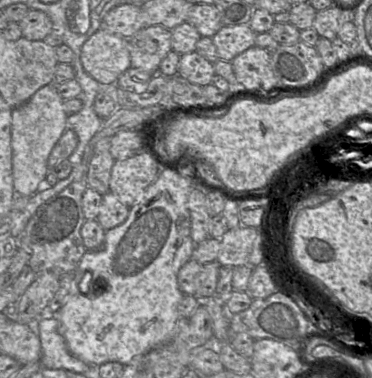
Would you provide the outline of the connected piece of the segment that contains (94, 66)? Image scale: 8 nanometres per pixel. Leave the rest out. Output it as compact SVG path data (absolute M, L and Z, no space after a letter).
M100 28L83 44L81 63L84 70L103 86L114 86L118 78L131 67L127 39Z

